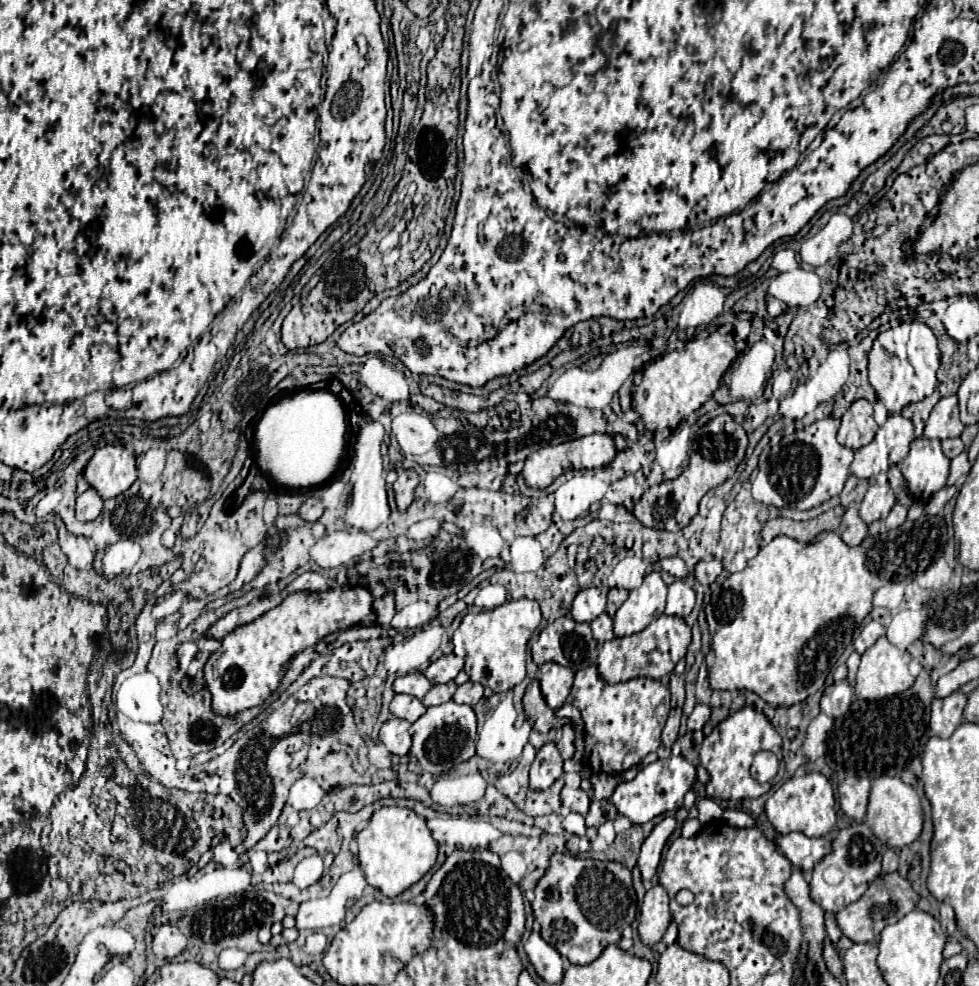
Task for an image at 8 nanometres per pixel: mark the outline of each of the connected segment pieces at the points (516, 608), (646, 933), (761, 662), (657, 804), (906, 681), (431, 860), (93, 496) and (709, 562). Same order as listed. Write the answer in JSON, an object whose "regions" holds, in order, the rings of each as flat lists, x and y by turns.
{"regions":[[[509,600,493,610,469,612,452,636,453,653,465,658,465,672,473,682,489,686,493,692,507,692,526,677,526,656,531,634,541,622,535,600]],[[657,884,651,890,647,890,645,900,643,900,641,918,639,918,639,938,641,938,641,942,647,944,647,946,657,944,663,938,669,922,671,922,669,896,667,896,665,888,661,888]],[[921,516,919,520,911,522,907,520,905,524,901,524,895,532,887,532,887,534,881,534,881,538,873,538,873,536,867,536,859,546,855,548,849,548,841,538,839,534,835,532,823,532,821,536,817,536,813,542,805,544,805,542,799,542,799,540,793,540,789,536,777,536,773,538,767,546,763,546,759,550,759,554,747,562,747,566,741,570,741,572,735,572,731,574,725,582,723,582,723,590,719,594,719,600,713,604,713,620,717,622,715,626,715,632,713,632,713,654,715,654,715,664,711,666,709,670,709,686,711,690,749,690,749,692,755,692,757,696,761,696,769,706,795,706,795,704,801,704,805,702,811,694,815,694,823,684,825,684,825,678,831,670,831,664,835,664,839,660,839,656,843,654,845,646,853,640,853,632,855,628,863,622,863,618,871,612,871,598,873,598,873,592,881,586,885,586,893,576,917,576,919,572,925,572,931,562,943,554,943,548,947,544,947,526,945,526,945,520,939,518,939,516]],[[671,756,645,766,631,782,619,784,611,796,611,802,615,804,617,812,627,816,633,824,645,824,655,816,677,812,683,806,683,796,687,794,687,790,693,788,693,782,695,766,687,762,683,756]],[[881,636,863,656,861,664,857,670,857,680,855,680,855,692,857,698,861,700,881,700,899,692,905,692,907,688,913,686,913,676,909,674,909,662,911,656,909,652,903,652,895,648,885,636]],[[389,806,379,808,369,824,357,834,359,866,365,872,367,884,381,890,385,898,395,898,409,886,419,882,437,860,437,842,429,832,425,818,417,816,409,808]],[[89,488,81,496,77,496,77,520,91,522,101,514,101,510,103,510,103,498,97,494,95,488]],[[707,556,703,558,697,566,695,566,695,578,701,582,701,584,713,584,715,578,723,572,723,564,713,558,713,556]]]}

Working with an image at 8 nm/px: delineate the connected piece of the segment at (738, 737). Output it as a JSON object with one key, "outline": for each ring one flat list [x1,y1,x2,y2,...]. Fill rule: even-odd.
{"outline":[[743,708,741,712,731,714,713,732,703,740,701,748,701,764,707,768,711,780,707,784,707,796,713,800,743,800,743,798,759,798,771,790,771,782,759,784,751,778,749,768,753,756,761,750,771,750,781,760,781,738,769,720,757,712,755,708]]}

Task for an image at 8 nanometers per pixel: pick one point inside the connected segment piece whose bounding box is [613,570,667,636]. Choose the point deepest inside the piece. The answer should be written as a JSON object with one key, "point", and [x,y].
{"point":[648,601]}

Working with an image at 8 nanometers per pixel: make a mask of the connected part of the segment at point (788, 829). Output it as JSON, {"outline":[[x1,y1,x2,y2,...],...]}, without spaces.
{"outline":[[811,772,801,778,789,778,767,802,765,802,765,814,771,822,771,826,779,834,791,834,791,832,801,832,809,838,823,836,835,828,835,796,833,796,833,786,831,782,819,774]]}

